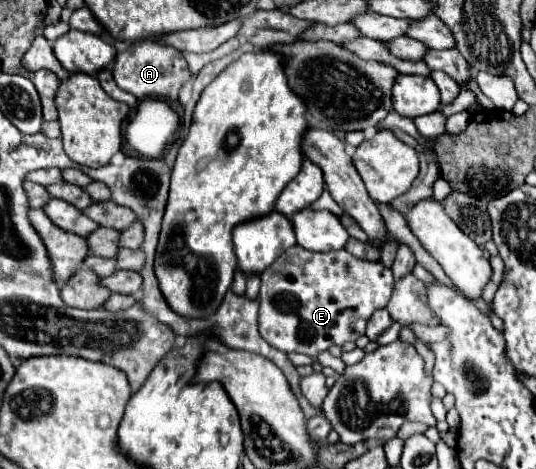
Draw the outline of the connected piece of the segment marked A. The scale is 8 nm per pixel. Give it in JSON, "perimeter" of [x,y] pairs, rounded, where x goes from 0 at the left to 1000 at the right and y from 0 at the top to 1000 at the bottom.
{"perimeter":[[[263,87],[241,96],[233,109],[222,109],[215,117],[211,164],[229,194],[248,198],[256,211],[271,211],[282,203],[330,211],[338,181],[353,168],[353,147],[338,109],[315,96],[300,96],[297,87]]]}

